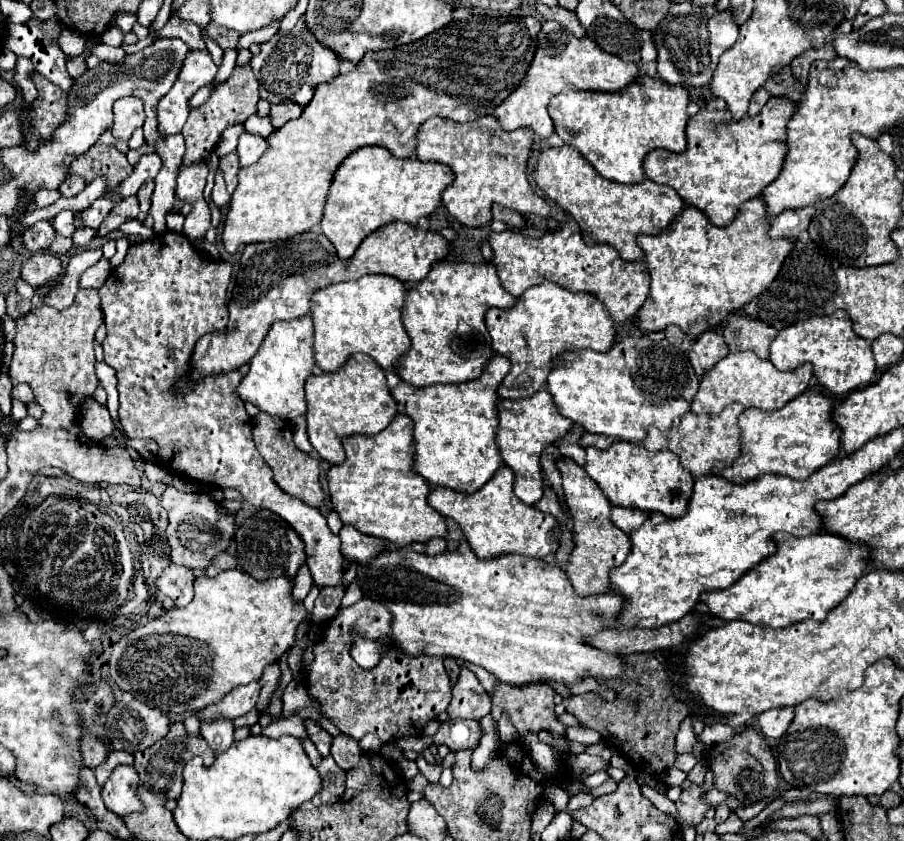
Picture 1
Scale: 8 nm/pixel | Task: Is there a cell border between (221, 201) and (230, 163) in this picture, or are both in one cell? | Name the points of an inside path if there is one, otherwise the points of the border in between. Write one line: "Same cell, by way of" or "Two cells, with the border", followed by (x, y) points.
Two cells, with the border (219, 170), (221, 170), (222, 175), (224, 176), (228, 193), (231, 194)

